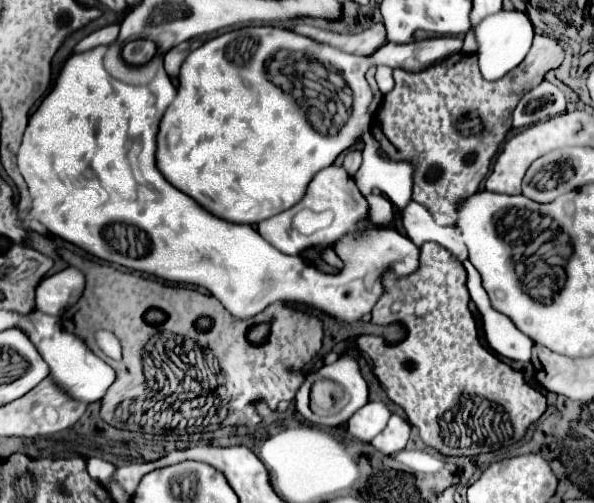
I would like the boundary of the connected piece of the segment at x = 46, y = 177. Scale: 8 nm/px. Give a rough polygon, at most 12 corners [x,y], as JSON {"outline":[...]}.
{"outline":[[71,55],[17,167],[33,215],[109,263],[359,321],[419,247],[369,221],[321,273],[155,165],[175,87]]}

